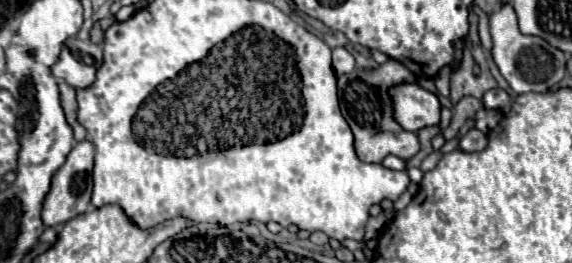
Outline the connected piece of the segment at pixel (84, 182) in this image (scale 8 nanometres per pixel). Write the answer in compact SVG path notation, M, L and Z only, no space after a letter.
M83 140L77 142L67 154L67 162L55 172L55 178L51 180L51 194L47 194L47 202L43 202L43 226L57 226L65 224L67 220L83 214L89 208L91 200L91 170L93 170L93 156L95 148L91 142Z

